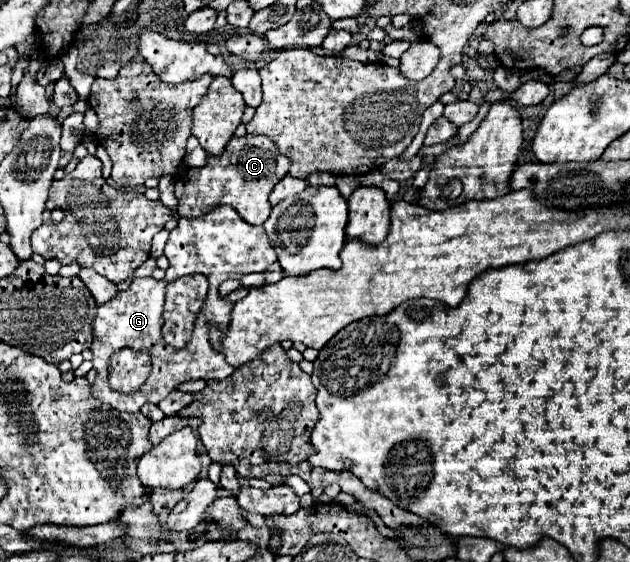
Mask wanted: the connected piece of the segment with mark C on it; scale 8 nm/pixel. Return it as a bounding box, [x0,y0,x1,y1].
[174,136,292,224]

